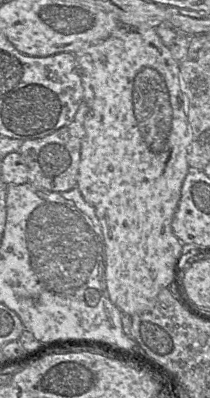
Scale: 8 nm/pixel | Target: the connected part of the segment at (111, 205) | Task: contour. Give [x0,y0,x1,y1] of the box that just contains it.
[74,25,193,316]

